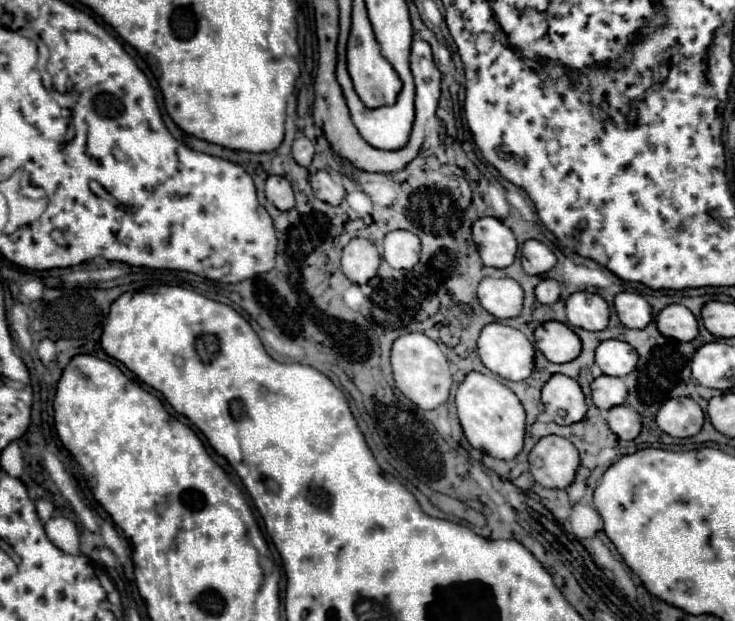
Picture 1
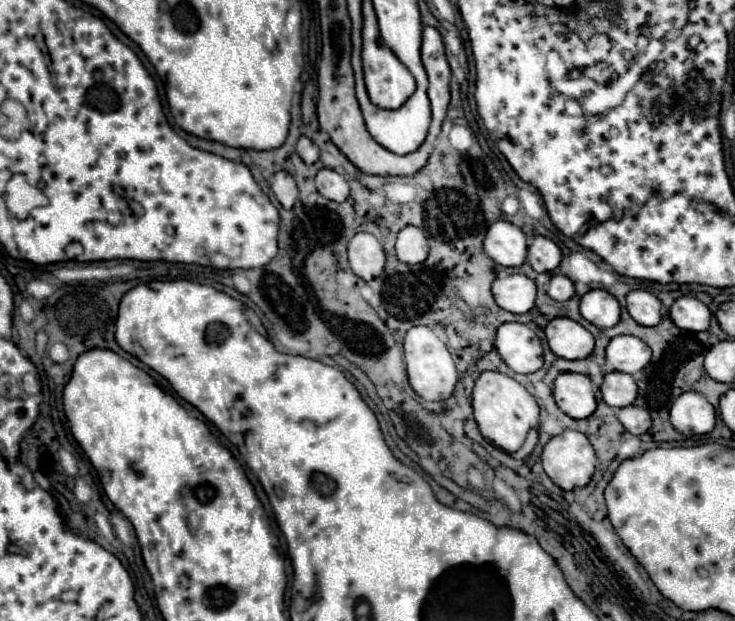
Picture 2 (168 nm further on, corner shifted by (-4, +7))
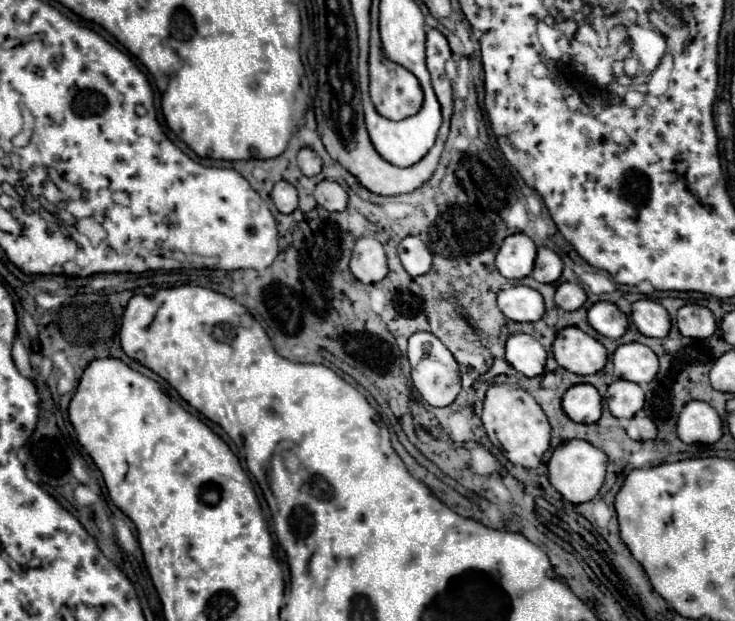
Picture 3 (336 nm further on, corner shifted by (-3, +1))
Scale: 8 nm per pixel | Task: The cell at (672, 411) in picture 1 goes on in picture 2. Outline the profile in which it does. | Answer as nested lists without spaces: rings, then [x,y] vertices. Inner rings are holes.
[[[683,393],[671,409],[671,423],[683,435],[705,435],[715,427],[715,409],[701,393]]]

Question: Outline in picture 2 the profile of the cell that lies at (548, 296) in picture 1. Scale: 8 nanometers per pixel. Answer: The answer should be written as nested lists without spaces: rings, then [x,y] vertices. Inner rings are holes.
[[[553,275],[551,281],[549,281],[549,285],[547,285],[547,293],[555,301],[569,301],[575,295],[575,285],[565,275]]]

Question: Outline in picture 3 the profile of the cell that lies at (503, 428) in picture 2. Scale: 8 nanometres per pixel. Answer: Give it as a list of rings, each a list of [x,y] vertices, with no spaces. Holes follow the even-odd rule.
[[[492,385],[484,397],[482,425],[492,443],[498,443],[506,453],[508,461],[522,465],[526,469],[536,469],[542,461],[542,455],[550,447],[550,423],[542,407],[520,387],[512,385]]]

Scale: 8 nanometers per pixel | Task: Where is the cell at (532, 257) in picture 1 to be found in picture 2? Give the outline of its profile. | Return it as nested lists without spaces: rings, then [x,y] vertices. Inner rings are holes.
[[[533,237],[527,261],[537,273],[553,271],[561,263],[561,249],[547,237]]]

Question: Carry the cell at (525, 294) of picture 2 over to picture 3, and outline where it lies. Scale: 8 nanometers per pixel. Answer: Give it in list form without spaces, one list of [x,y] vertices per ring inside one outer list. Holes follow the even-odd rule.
[[[512,285],[498,293],[500,311],[512,321],[538,321],[544,315],[542,295],[526,285]]]

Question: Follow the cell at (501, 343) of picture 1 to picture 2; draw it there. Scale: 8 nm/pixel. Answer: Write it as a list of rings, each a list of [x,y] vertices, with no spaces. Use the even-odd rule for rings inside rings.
[[[505,323],[497,329],[495,349],[515,373],[535,373],[543,367],[543,345],[523,323]]]

